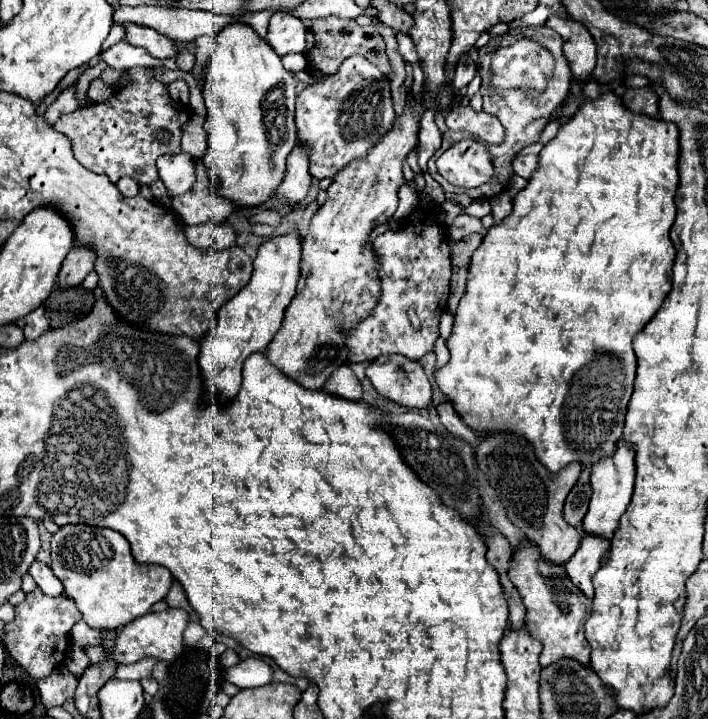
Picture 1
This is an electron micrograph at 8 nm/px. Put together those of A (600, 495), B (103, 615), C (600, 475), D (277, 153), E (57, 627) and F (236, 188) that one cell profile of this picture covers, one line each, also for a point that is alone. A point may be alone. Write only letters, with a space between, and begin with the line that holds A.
A C
B
D F
E

